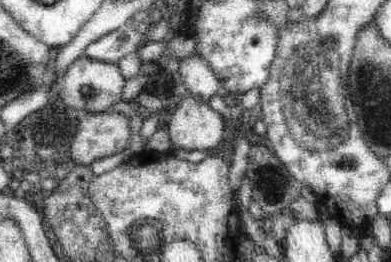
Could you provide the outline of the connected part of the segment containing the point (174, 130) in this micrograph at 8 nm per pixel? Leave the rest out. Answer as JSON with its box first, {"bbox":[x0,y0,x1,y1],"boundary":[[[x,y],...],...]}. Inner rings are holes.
{"bbox":[168,96,225,150],"boundary":[[[189,96],[177,103],[168,124],[172,150],[209,150],[224,136],[225,120],[206,100]]]}

